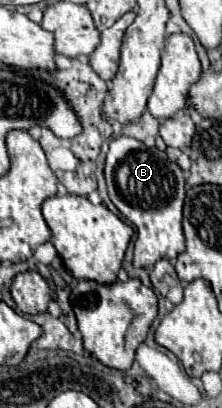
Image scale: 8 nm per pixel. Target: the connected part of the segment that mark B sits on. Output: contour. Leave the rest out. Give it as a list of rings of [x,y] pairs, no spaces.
[[[114,138],[106,156],[106,184],[112,204],[120,214],[136,226],[134,242],[134,268],[152,270],[162,258],[174,260],[184,252],[182,232],[182,206],[186,196],[186,178],[178,164],[170,162],[166,152],[146,148],[136,138]]]

